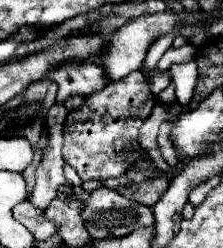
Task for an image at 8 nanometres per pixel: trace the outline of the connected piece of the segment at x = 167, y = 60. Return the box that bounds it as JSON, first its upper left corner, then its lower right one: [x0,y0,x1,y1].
[158,43,196,69]

